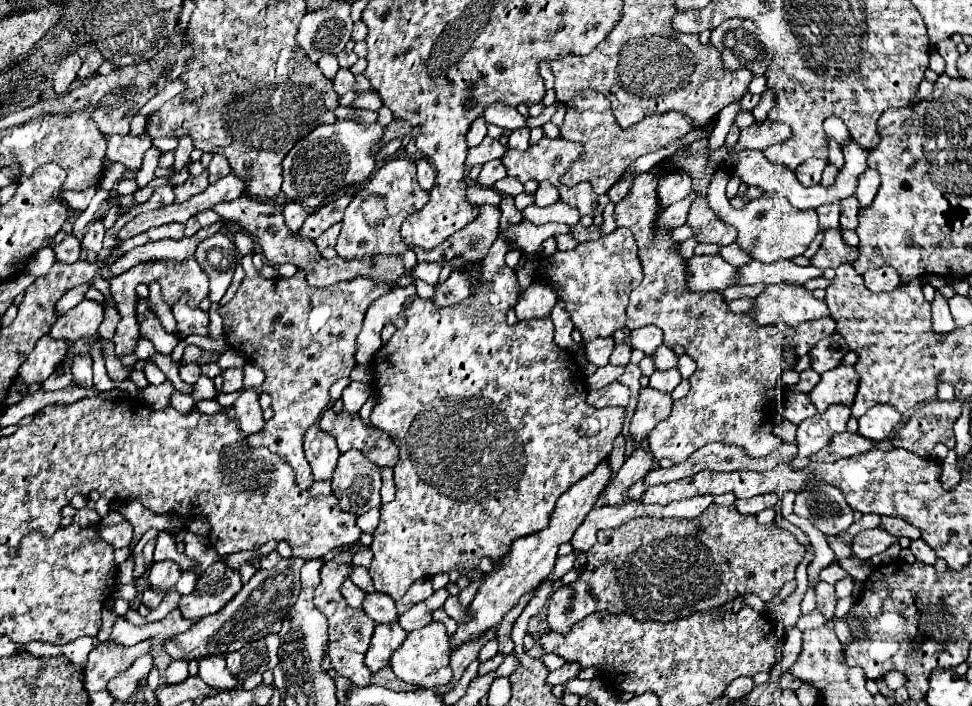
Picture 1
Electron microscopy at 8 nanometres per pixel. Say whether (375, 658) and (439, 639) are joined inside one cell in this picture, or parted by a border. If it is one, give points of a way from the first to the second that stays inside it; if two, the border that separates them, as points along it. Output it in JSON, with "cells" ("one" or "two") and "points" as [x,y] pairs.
{"cells":"two","points":[[390,665],[393,652],[396,652],[397,648],[401,647],[401,644],[403,644],[408,636],[408,631]]}

